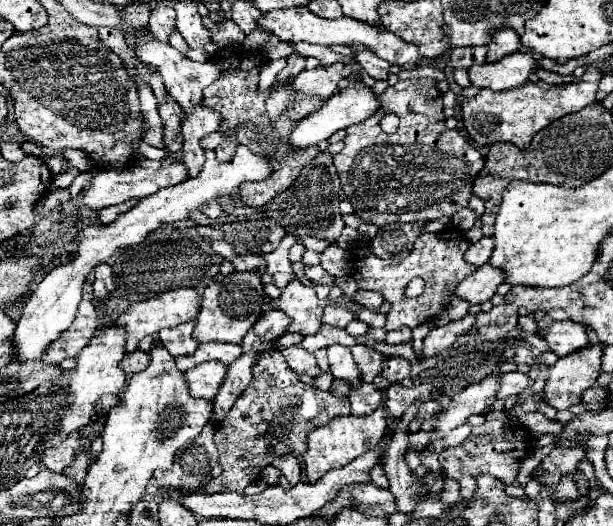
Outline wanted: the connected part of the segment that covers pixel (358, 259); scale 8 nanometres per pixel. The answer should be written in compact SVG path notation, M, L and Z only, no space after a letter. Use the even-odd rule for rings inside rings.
M449 228L439 233L421 233L415 241L413 251L401 261L385 261L379 259L371 247L355 247L355 271L361 275L357 281L357 289L377 291L391 303L391 311L385 321L385 331L395 331L399 327L413 329L417 325L423 325L427 319L437 317L449 305L455 287L477 269L463 259L471 241L467 241L455 231L457 229ZM413 277L425 279L425 291L421 297L407 299L405 287ZM427 311L431 311L431 315ZM423 313L427 317L423 317Z

